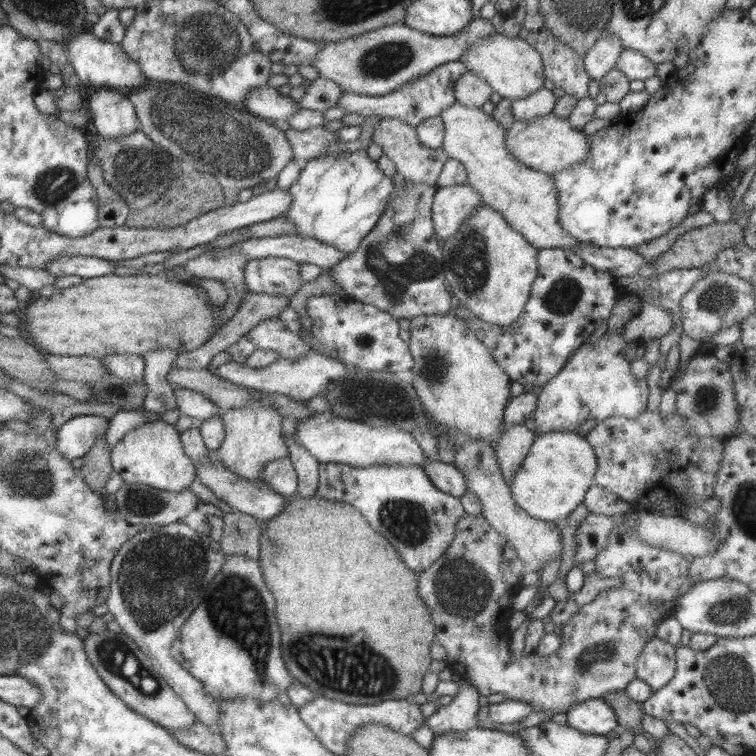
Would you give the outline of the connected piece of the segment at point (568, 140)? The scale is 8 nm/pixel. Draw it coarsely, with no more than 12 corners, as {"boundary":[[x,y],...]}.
{"boundary":[[549,113],[513,119],[505,148],[552,175],[581,162],[586,135]]}

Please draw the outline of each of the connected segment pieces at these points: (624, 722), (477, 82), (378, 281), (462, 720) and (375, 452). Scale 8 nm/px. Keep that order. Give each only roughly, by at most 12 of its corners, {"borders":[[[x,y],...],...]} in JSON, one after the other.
{"borders":[[[624,691],[599,696],[613,709],[616,721],[635,736],[644,731],[641,703]],[[469,71],[452,82],[455,101],[481,108],[493,94]],[[405,182],[328,268],[397,320],[447,315],[437,187]],[[463,686],[425,724],[434,734],[480,727],[478,692]],[[314,413],[295,443],[320,464],[355,468],[427,460],[395,426]]]}

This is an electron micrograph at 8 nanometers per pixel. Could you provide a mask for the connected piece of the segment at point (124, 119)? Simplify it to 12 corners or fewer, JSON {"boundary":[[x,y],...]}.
{"boundary":[[99,88],[84,108],[100,137],[139,130],[122,92]]}

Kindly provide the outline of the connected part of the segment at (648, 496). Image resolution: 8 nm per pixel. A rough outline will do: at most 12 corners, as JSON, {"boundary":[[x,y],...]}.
{"boundary":[[665,418],[596,421],[593,482],[675,515],[713,495],[724,438]]}

